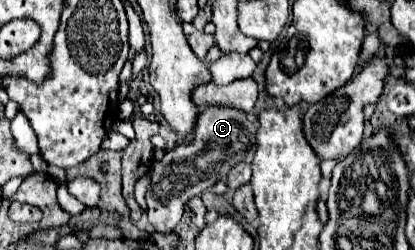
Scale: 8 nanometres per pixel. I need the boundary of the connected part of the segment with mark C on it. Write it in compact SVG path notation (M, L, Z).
M206 106L200 110L198 114L198 128L194 130L192 142L190 144L180 144L178 148L174 148L172 152L166 152L162 156L162 160L158 160L152 166L152 184L146 192L146 202L148 202L148 220L154 226L156 232L170 232L176 228L176 224L182 220L184 214L184 206L188 204L190 198L200 196L204 190L212 188L218 180L224 180L226 174L230 172L232 166L236 166L238 162L244 160L248 150L254 150L256 146L256 132L258 132L258 122L248 120L248 114L232 108L232 106Z

